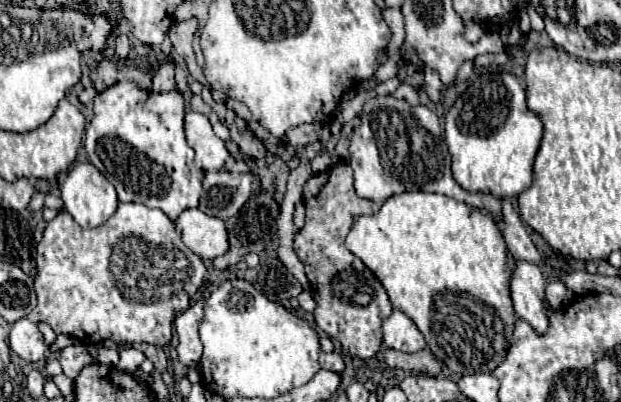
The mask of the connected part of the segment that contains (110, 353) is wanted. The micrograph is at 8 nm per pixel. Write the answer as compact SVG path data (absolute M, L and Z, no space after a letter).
M100 348L100 352L98 352L98 362L116 366L116 364L118 364L118 350L116 350L116 348Z

